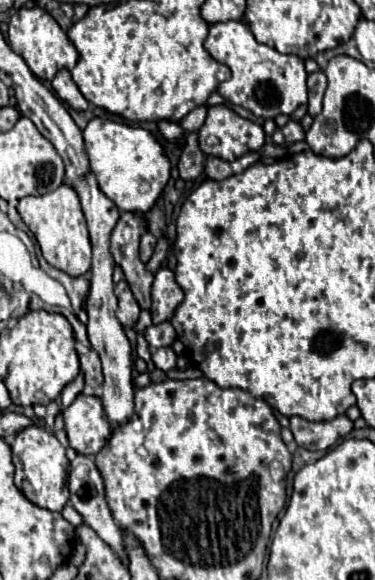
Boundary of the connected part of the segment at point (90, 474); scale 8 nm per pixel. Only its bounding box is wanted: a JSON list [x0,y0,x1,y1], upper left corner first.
[67,447,127,563]

